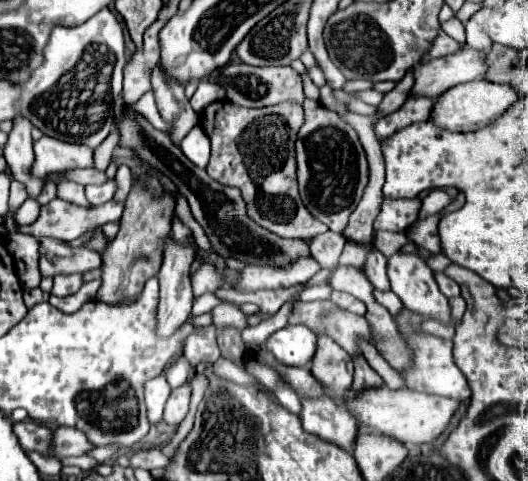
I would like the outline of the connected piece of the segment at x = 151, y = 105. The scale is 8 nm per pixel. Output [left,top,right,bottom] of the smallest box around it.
[135,92,167,132]

